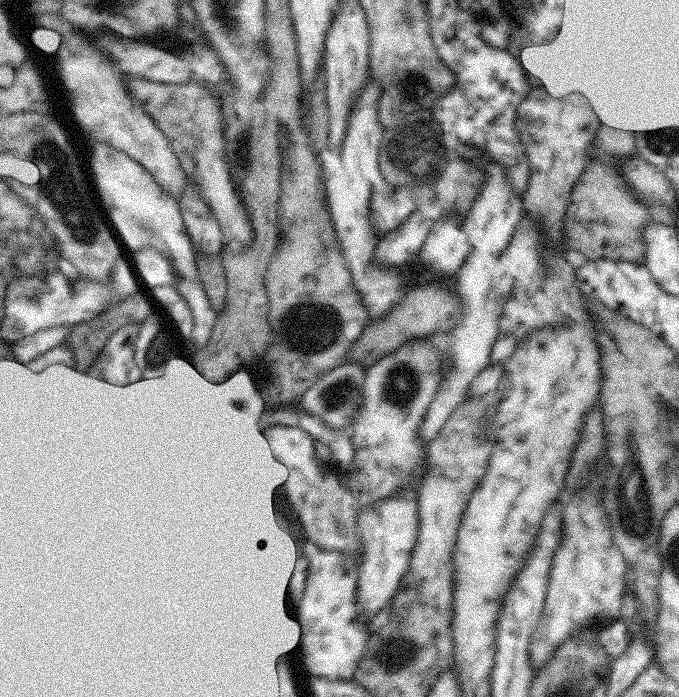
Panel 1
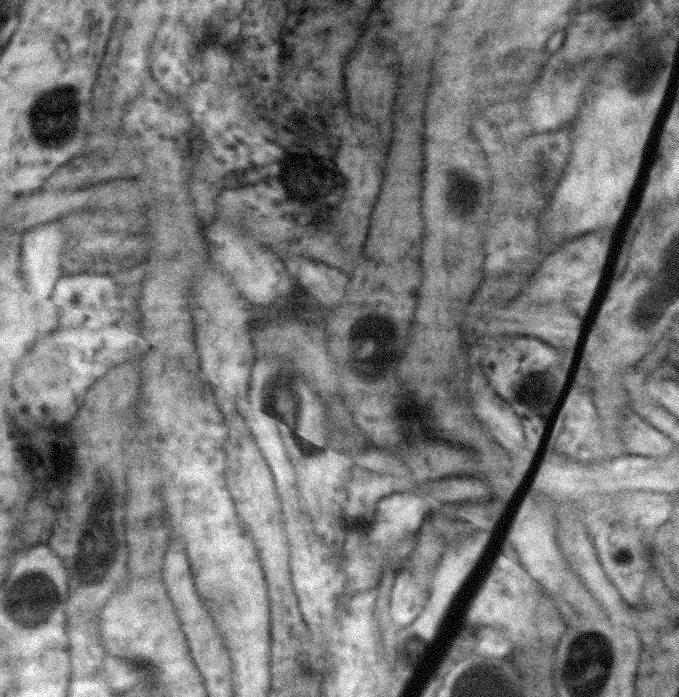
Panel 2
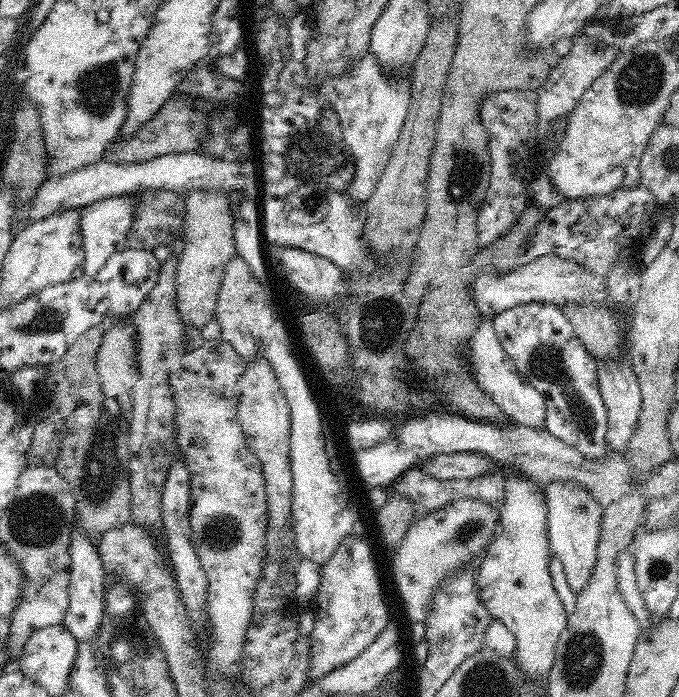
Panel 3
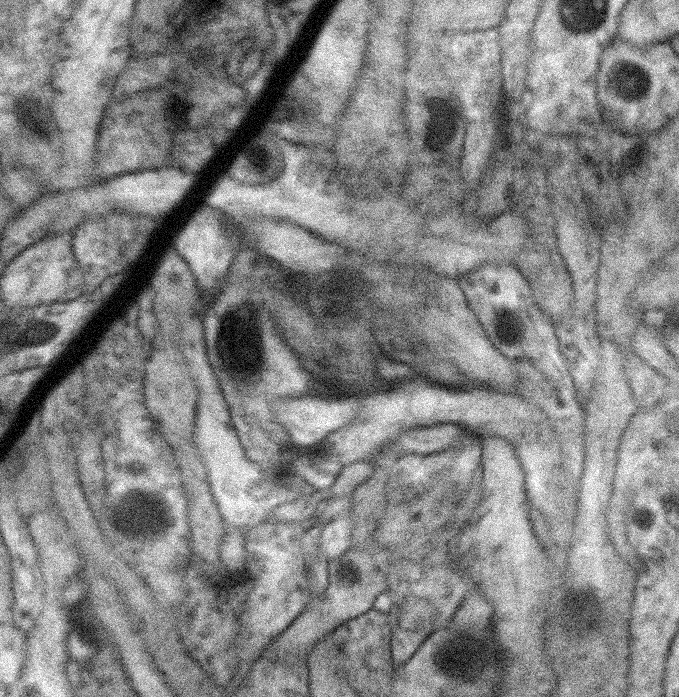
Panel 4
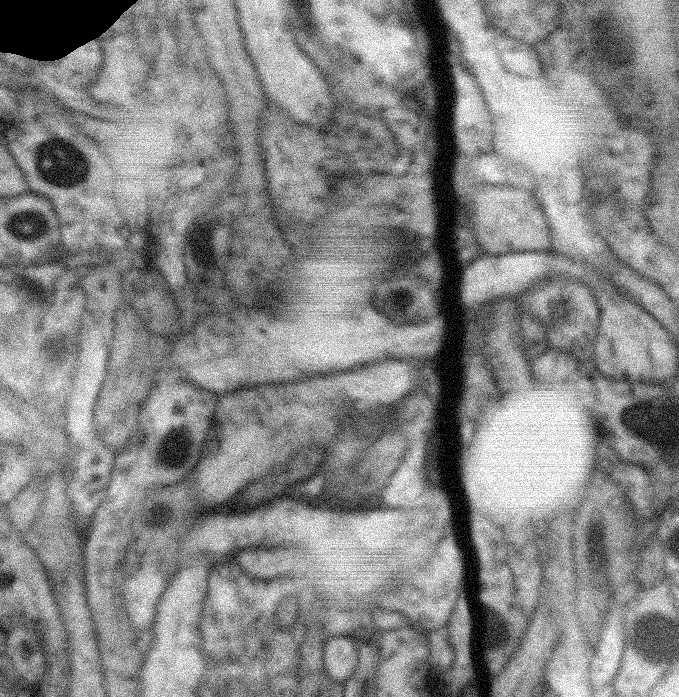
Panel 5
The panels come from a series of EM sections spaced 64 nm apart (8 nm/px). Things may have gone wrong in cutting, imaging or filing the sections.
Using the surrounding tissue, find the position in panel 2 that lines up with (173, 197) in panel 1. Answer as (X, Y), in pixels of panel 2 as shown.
(546, 255)

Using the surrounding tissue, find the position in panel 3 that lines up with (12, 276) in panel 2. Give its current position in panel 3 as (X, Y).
(65, 249)

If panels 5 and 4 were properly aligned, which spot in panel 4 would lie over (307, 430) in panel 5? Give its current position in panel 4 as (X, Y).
(385, 310)

